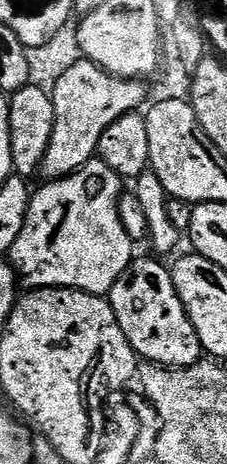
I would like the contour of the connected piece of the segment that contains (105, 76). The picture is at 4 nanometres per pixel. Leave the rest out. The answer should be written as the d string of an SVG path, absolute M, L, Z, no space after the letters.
M88 60L79 61L69 68L53 85L55 128L43 157L41 174L44 174L44 179L64 178L92 161L109 124L121 120L121 116L144 109L143 101L147 102L149 98L146 84L137 78L119 78Z

